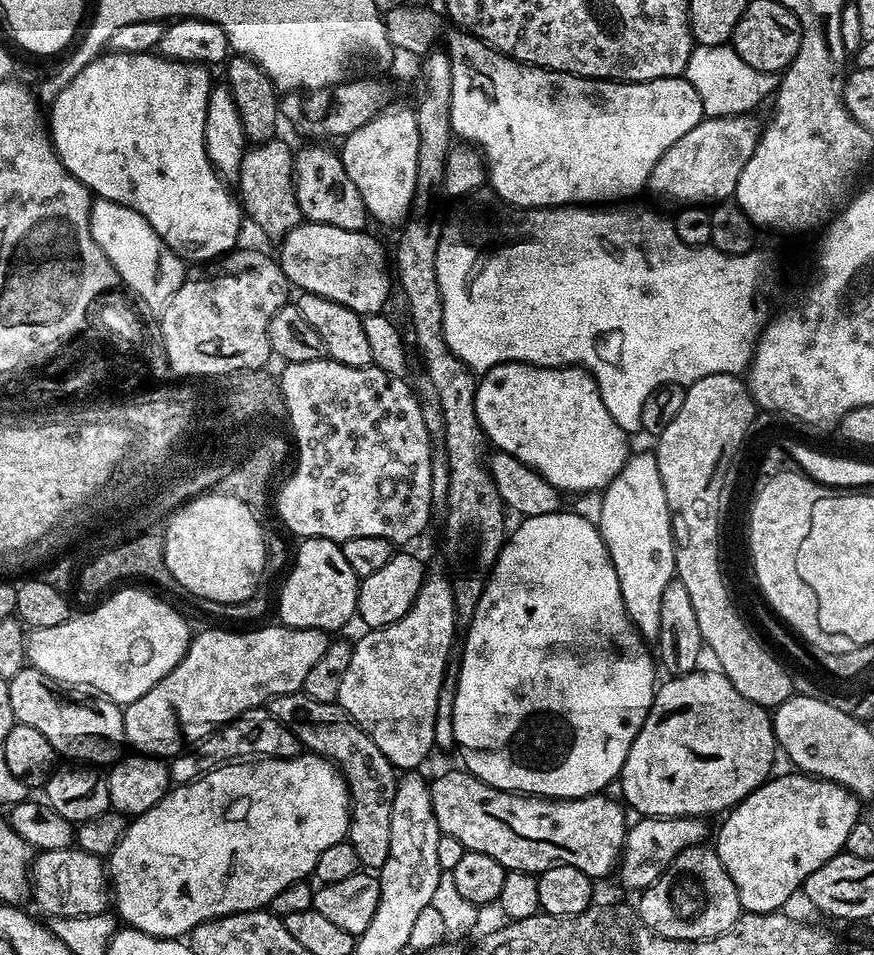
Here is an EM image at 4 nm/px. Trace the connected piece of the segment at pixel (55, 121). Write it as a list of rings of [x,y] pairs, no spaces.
[[[105,51],[88,66],[60,94],[50,105],[50,115],[46,120],[46,127],[52,137],[52,145],[56,148],[58,158],[78,182],[82,182],[88,191],[95,194],[101,200],[116,202],[126,206],[130,210],[138,210],[150,226],[162,238],[162,242],[171,252],[188,262],[211,262],[219,257],[227,256],[237,247],[236,239],[240,236],[240,220],[242,221],[242,205],[234,195],[227,183],[210,166],[210,158],[206,154],[206,142],[204,141],[204,127],[206,126],[206,102],[210,98],[210,90],[214,86],[214,79],[207,67],[202,64],[190,62],[178,62],[156,52],[143,52],[142,54],[130,54],[129,52]]]

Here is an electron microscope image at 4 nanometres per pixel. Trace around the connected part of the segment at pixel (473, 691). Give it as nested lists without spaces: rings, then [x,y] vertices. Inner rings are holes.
[[[561,510],[554,514],[525,516],[519,523],[513,532],[511,529],[510,535],[504,541],[504,549],[492,563],[484,582],[482,598],[474,610],[472,621],[466,625],[465,632],[468,633],[464,636],[464,657],[460,660],[460,677],[456,680],[456,697],[452,700],[452,736],[456,739],[457,746],[464,751],[463,767],[482,782],[498,790],[558,800],[595,796],[603,793],[607,783],[620,775],[626,762],[626,754],[630,754],[630,746],[638,730],[643,726],[646,714],[652,705],[652,697],[656,694],[658,664],[653,653],[652,656],[648,653],[649,645],[635,635],[626,637],[617,648],[607,648],[602,641],[596,640],[593,644],[586,645],[580,653],[568,652],[567,644],[574,643],[579,638],[580,632],[587,630],[588,620],[625,619],[618,574],[614,570],[604,540],[600,537],[599,527],[593,521],[591,524],[586,517],[579,516],[576,512]]]

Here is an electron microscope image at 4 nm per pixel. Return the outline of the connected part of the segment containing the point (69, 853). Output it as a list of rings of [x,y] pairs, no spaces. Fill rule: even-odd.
[[[81,848],[40,852],[31,863],[31,899],[48,918],[93,916],[110,908],[110,881],[101,857],[86,854]]]

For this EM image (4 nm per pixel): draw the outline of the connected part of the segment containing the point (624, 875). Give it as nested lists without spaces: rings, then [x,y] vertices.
[[[646,816],[637,821],[624,835],[624,850],[618,861],[621,882],[635,890],[649,888],[682,850],[703,845],[710,836],[710,828],[708,832],[707,823],[699,816]]]

